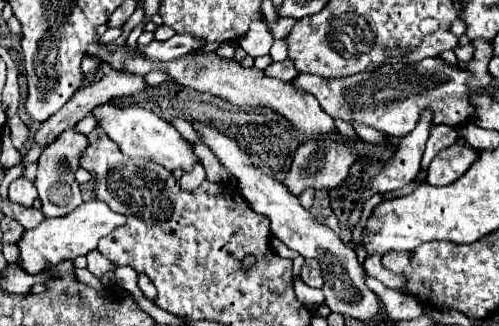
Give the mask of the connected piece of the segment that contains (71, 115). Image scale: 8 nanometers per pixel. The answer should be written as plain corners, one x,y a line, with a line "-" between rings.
112,69
104,79
96,81
96,83
88,85
88,87
78,89
78,91
74,93
74,97
72,97
72,99
70,99
58,113
54,113
48,121
42,123
42,127
40,127
40,129
36,131
36,135
34,135
34,141
36,141
36,143
50,143
50,141
54,141
54,137
58,137
58,133
62,133
62,129
68,129
70,125
76,125
76,123
78,123
88,111
92,111
94,107
104,105
104,103
108,103
108,101
114,99
114,97
124,97
124,95
136,95
136,93
142,93
146,87
148,87
148,83
146,83
144,77
138,77
136,73
116,71
116,69

